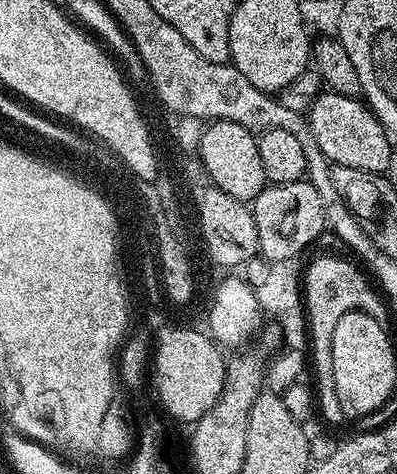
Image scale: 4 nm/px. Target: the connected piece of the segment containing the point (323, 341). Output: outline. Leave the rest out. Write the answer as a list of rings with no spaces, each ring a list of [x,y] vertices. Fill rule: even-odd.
[[[316,257],[312,262],[307,262],[302,273],[302,304],[306,310],[307,336],[310,338],[310,352],[312,351],[310,365],[311,368],[312,365],[316,368],[314,397],[318,402],[319,416],[328,423],[344,417],[342,407],[338,403],[338,391],[334,387],[332,370],[334,327],[338,327],[338,319],[342,319],[342,315],[359,310],[361,307],[368,311],[375,310],[376,297],[372,294],[373,286],[369,278],[361,273],[350,262],[343,261],[340,257]]]

